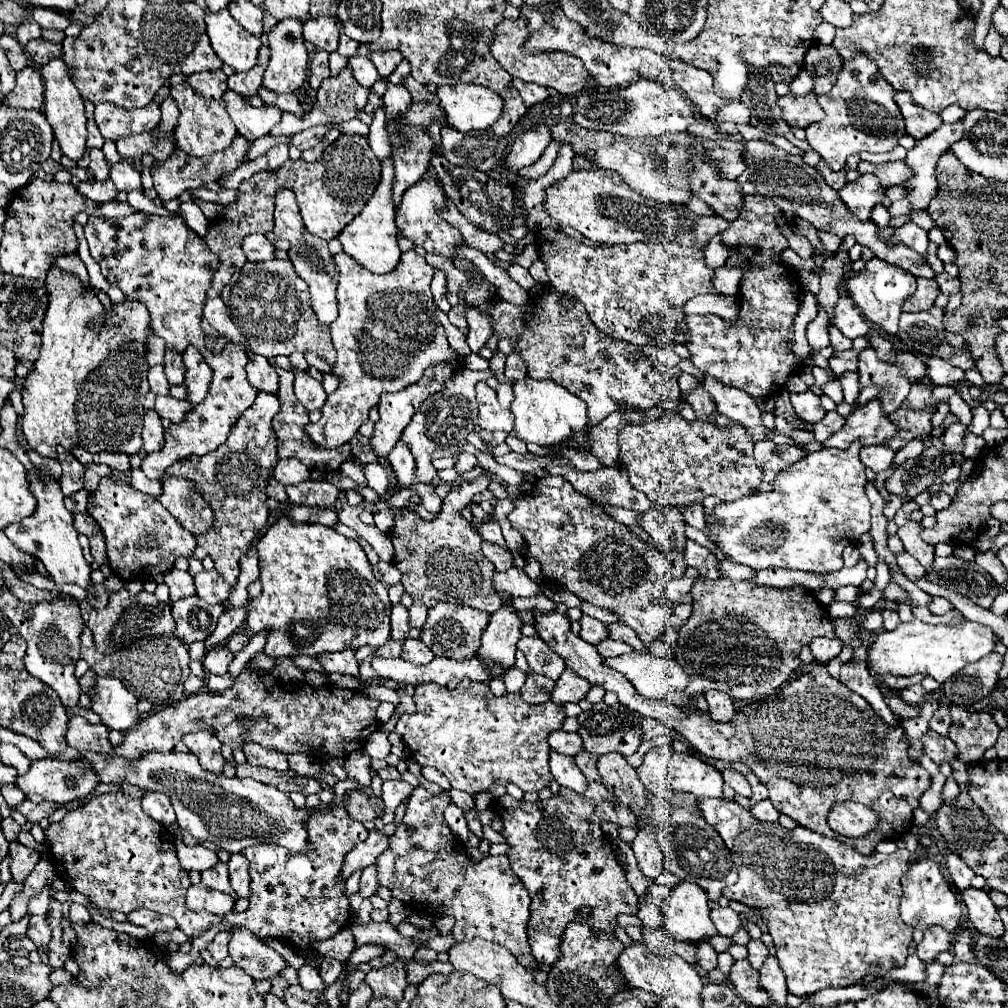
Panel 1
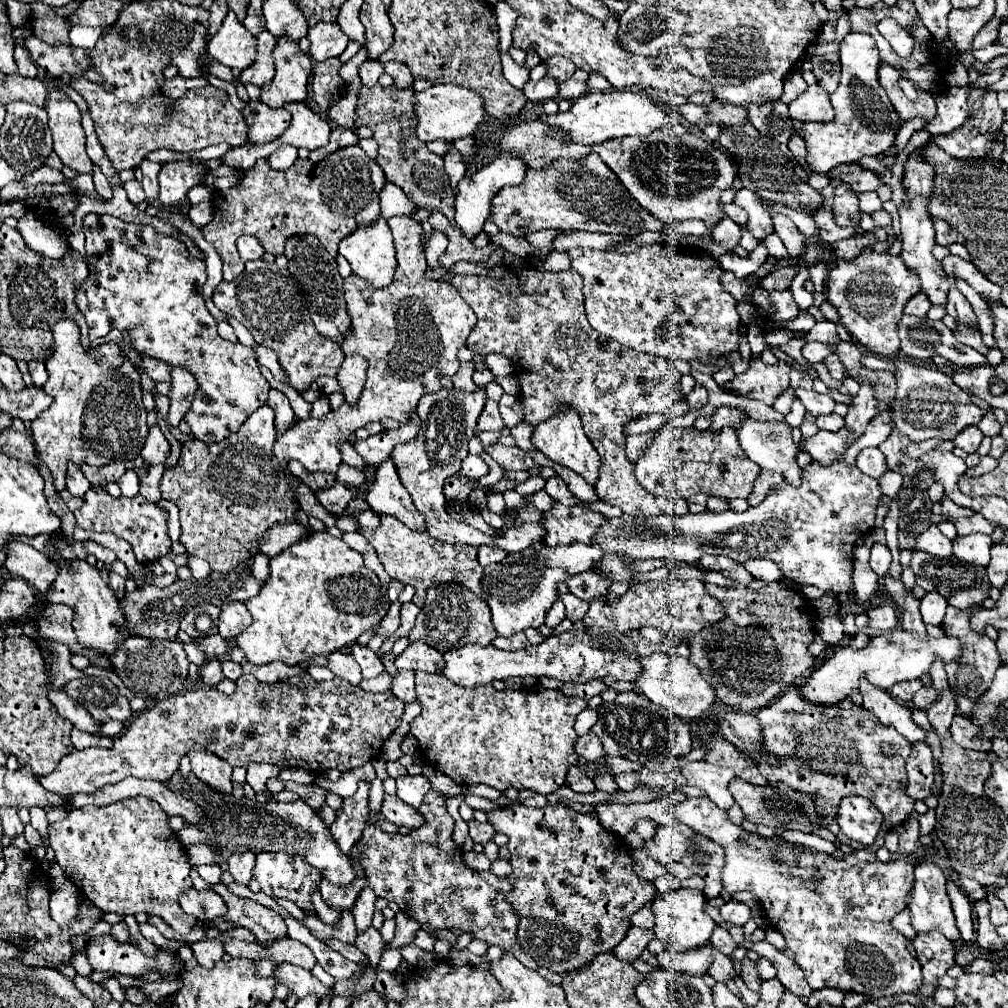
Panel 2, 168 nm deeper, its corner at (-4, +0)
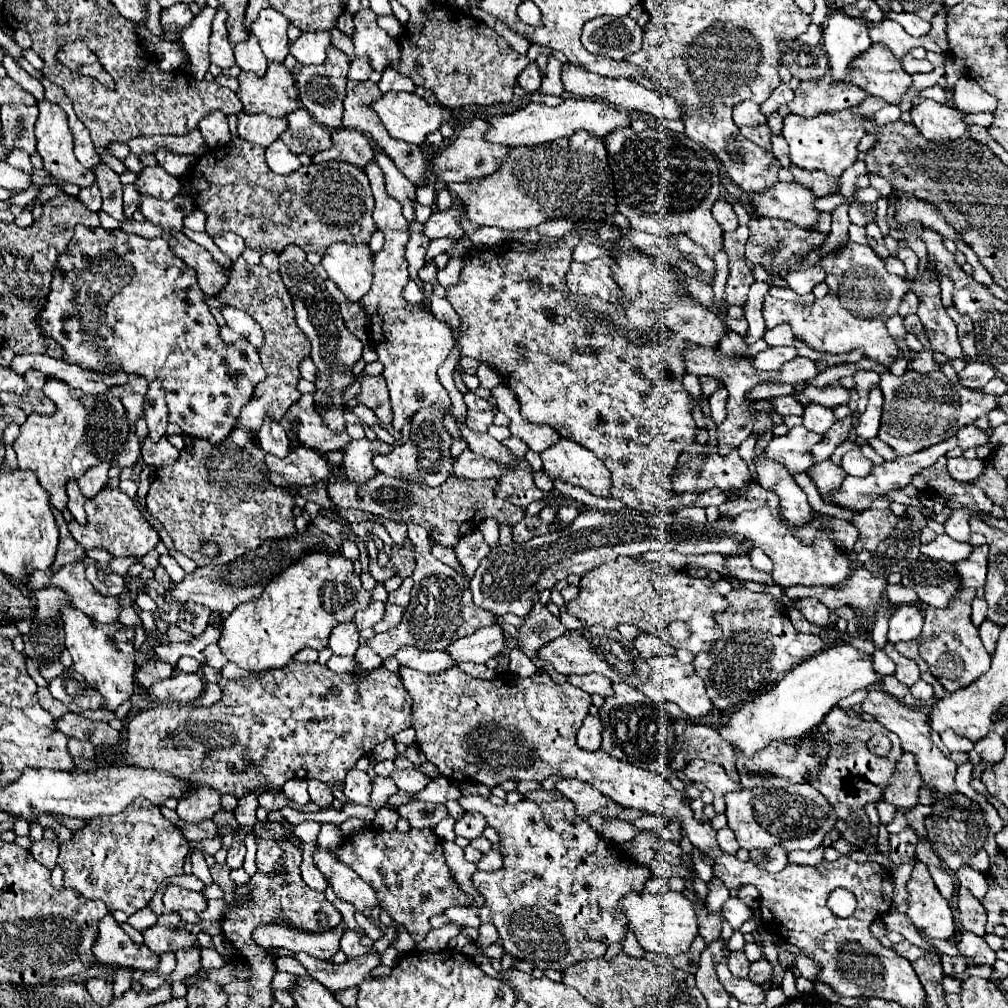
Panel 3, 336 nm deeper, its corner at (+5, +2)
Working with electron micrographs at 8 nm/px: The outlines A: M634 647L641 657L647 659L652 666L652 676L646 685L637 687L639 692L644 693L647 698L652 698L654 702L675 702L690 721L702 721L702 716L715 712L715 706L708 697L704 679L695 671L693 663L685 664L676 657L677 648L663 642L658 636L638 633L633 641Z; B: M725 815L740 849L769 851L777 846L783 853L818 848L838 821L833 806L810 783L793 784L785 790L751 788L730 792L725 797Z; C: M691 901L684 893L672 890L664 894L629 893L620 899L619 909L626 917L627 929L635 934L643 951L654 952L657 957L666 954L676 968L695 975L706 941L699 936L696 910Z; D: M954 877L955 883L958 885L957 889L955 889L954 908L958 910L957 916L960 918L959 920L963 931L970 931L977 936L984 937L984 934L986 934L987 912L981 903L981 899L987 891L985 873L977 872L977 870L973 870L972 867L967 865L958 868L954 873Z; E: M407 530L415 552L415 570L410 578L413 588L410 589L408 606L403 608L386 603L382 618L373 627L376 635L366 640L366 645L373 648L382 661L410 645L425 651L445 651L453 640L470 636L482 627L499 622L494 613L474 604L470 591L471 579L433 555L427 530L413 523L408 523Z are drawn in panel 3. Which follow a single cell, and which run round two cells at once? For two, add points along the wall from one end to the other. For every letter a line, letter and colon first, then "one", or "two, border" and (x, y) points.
A: two, border (674, 655), (661, 654), (647, 659)
B: one
C: two, border (698, 934), (691, 942), (688, 950), (683, 954), (677, 955), (671, 961)
D: two, border (958, 886), (967, 887), (980, 900)
E: two, border (405, 608), (396, 625), (386, 631), (376, 633)

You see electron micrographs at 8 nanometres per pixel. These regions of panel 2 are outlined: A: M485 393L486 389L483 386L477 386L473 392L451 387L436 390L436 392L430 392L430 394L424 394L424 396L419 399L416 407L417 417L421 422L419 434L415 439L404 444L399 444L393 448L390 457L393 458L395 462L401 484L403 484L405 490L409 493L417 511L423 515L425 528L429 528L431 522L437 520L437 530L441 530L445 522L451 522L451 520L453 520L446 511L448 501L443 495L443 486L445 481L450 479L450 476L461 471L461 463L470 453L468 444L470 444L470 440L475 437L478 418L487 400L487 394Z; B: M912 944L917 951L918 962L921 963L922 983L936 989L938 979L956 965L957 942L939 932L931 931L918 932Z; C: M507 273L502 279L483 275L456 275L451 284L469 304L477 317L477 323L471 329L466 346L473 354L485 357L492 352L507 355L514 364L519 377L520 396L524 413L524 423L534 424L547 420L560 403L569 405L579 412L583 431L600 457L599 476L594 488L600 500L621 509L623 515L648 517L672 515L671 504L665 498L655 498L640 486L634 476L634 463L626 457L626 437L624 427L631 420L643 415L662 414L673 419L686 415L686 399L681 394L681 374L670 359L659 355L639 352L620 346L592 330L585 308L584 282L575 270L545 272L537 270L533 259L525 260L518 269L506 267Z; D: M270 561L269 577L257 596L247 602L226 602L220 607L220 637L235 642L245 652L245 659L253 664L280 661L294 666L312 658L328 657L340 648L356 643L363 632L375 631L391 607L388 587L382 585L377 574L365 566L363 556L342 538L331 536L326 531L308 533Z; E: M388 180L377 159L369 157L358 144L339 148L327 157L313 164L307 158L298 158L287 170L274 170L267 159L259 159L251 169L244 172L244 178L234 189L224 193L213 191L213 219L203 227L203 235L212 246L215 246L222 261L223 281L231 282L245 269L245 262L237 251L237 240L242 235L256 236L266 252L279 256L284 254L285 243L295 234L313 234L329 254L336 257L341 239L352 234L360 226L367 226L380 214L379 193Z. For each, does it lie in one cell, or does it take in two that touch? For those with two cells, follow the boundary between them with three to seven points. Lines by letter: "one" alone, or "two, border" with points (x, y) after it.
A: one
B: one
C: one
D: two, border (245, 602), (244, 604), (250, 614), (251, 622), (234, 639), (235, 641)
E: one

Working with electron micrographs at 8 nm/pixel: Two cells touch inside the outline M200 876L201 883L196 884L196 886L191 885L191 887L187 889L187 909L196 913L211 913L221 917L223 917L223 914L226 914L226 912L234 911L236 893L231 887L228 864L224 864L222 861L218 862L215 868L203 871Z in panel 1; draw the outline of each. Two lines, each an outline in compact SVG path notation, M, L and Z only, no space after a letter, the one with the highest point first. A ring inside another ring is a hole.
M218 862L215 868L203 871L200 876L202 884L212 889L220 890L220 892L230 894L232 898L236 899L236 893L231 887L227 863Z
M202 883L191 885L186 893L186 906L196 913L211 913L223 917L226 912L234 911L236 899L230 894L212 889Z

